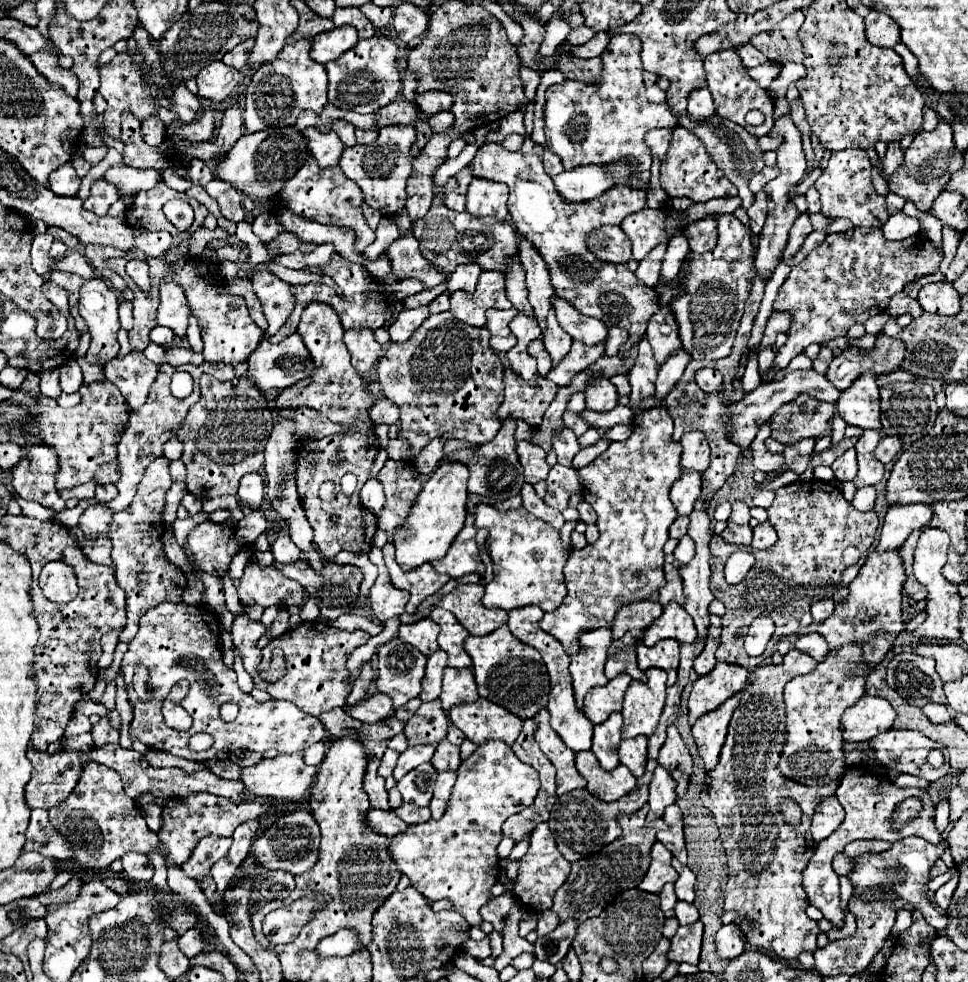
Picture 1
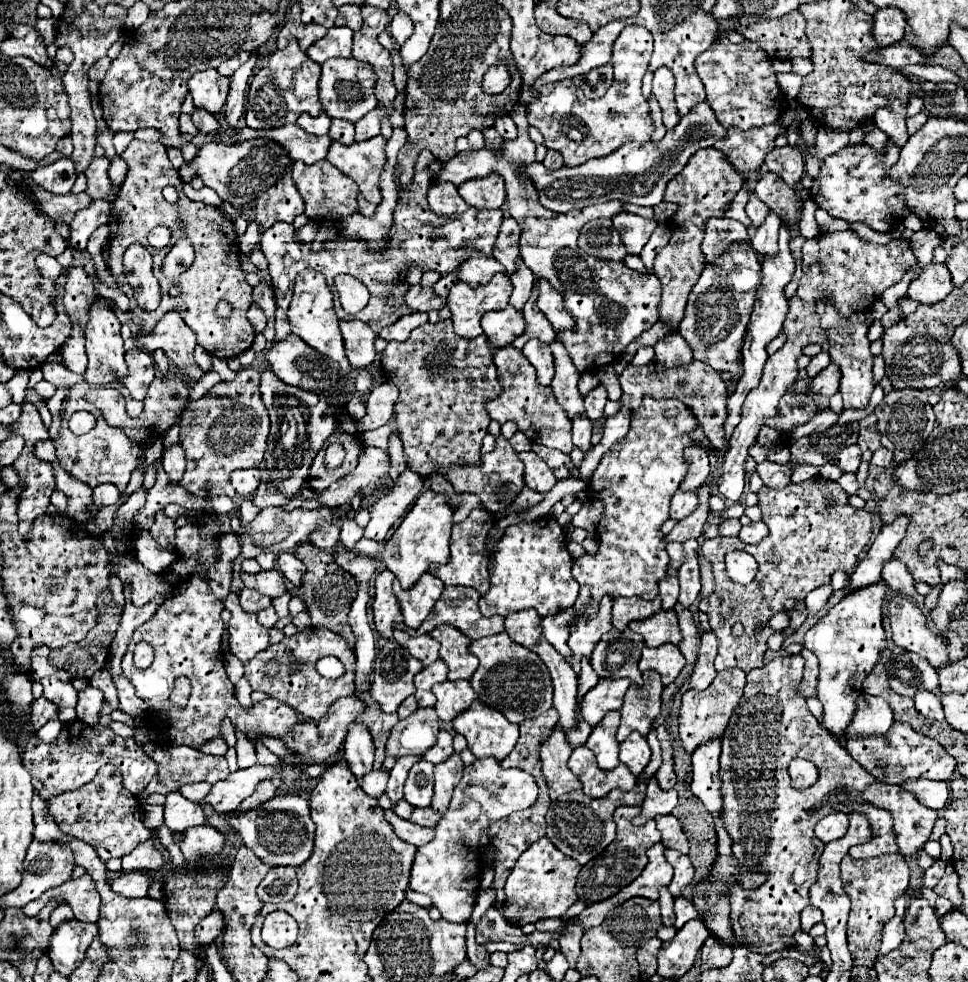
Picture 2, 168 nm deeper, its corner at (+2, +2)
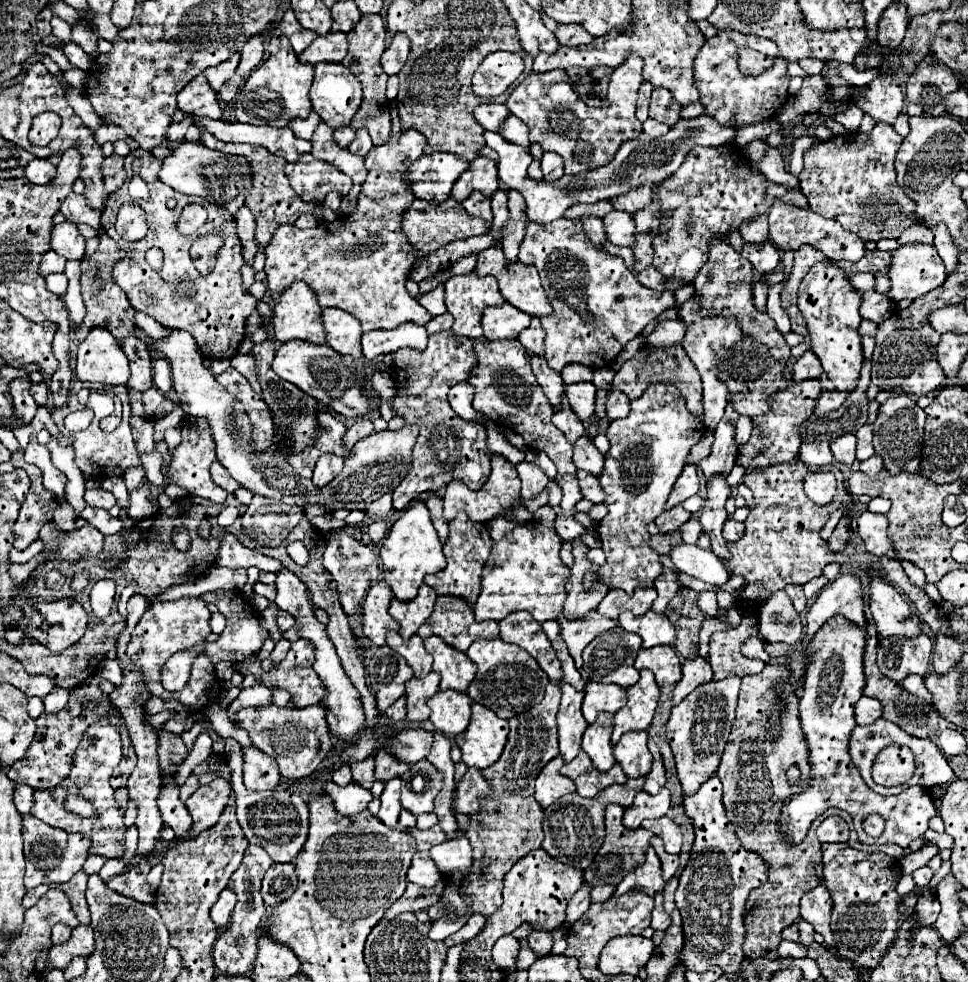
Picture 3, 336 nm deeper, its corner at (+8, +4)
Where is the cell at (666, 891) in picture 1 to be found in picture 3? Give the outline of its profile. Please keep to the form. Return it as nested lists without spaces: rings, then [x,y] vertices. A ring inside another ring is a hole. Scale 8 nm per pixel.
[[[658,893],[654,897],[654,911],[652,911],[652,923],[650,923],[650,927],[656,929],[656,931],[664,931],[668,925],[670,925],[670,915],[664,911],[664,907],[662,907],[662,895]]]

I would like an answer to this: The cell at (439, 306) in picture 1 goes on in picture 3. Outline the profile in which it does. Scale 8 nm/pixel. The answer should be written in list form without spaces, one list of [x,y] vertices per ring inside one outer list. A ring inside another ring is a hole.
[[[444,313],[444,315],[434,317],[434,319],[432,319],[432,321],[426,325],[426,331],[428,331],[430,335],[440,333],[440,331],[448,331],[448,329],[452,327],[452,323],[454,323],[452,315],[450,315],[450,313]]]

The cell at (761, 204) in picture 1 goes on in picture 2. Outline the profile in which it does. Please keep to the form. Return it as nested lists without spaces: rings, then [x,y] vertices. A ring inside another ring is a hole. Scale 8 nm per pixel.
[[[774,211],[768,213],[766,221],[756,227],[748,227],[748,241],[752,243],[752,249],[760,255],[772,255],[778,251],[778,229],[780,229],[780,217],[774,215]]]

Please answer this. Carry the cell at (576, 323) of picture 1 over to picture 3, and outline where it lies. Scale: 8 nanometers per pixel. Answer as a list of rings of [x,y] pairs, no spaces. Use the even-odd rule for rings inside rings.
[[[490,247],[482,253],[478,253],[478,263],[476,263],[476,273],[480,277],[484,275],[494,275],[500,283],[500,291],[502,291],[502,297],[514,305],[516,309],[528,313],[528,315],[534,315],[534,317],[540,317],[540,315],[548,315],[552,313],[552,305],[548,303],[548,297],[544,295],[544,289],[540,285],[540,277],[538,277],[538,271],[536,267],[532,265],[524,265],[520,261],[508,261],[502,253],[500,247]]]

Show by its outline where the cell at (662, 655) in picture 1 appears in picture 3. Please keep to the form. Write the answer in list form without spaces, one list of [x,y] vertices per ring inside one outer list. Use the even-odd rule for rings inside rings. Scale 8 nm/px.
[[[658,645],[654,649],[640,649],[634,661],[636,669],[650,669],[660,687],[676,685],[682,679],[680,659],[670,645]]]

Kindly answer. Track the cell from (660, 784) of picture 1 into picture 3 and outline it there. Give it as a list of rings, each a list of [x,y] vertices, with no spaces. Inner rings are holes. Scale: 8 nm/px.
[[[662,787],[656,797],[640,791],[632,807],[624,811],[624,825],[628,829],[638,829],[644,819],[660,819],[666,815],[668,809],[670,809],[670,791],[666,787]]]

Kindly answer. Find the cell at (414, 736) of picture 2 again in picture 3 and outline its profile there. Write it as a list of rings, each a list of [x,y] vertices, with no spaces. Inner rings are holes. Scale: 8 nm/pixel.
[[[378,751],[376,755],[376,767],[374,767],[374,777],[376,781],[390,781],[394,777],[402,777],[408,771],[406,763],[396,763],[396,759],[392,759],[392,755],[388,755],[388,751]]]

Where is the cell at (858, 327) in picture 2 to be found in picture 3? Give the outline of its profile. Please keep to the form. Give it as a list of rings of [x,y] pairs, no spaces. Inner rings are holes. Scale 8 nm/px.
[[[830,261],[816,263],[812,271],[806,273],[798,289],[798,309],[808,325],[812,353],[820,359],[830,381],[840,391],[852,391],[856,387],[860,377],[860,367],[864,361],[858,335],[858,325],[862,321],[858,313],[860,303],[862,299],[848,283],[846,273],[840,271],[840,267]]]

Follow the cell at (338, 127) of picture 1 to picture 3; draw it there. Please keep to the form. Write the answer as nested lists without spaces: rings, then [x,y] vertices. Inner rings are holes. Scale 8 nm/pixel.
[[[340,127],[334,131],[334,141],[340,145],[340,147],[348,147],[356,137],[356,131],[352,127]]]

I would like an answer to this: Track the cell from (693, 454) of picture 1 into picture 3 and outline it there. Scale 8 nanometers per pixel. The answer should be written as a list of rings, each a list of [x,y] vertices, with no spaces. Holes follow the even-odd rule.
[[[686,465],[682,475],[678,477],[678,481],[674,483],[674,489],[666,501],[666,509],[672,509],[676,505],[680,505],[682,501],[686,501],[688,497],[698,493],[698,475],[696,475],[696,467],[694,465]]]

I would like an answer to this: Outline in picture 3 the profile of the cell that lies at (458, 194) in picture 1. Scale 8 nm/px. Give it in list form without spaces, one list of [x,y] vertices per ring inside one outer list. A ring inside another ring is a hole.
[[[414,199],[410,203],[410,207],[404,211],[400,227],[402,227],[402,233],[406,235],[408,243],[412,245],[412,251],[418,257],[422,257],[422,255],[430,255],[430,253],[438,251],[440,247],[444,247],[450,241],[486,235],[486,233],[490,233],[492,223],[486,223],[480,217],[470,217],[456,199],[448,199],[448,201],[440,203],[440,207],[436,207],[436,203],[424,203],[420,199]]]

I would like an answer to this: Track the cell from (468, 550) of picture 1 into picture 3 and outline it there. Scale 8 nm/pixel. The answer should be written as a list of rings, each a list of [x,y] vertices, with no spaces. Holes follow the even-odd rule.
[[[460,513],[450,523],[450,537],[448,537],[448,543],[444,545],[446,569],[436,575],[428,575],[428,579],[424,579],[424,583],[430,585],[438,595],[462,597],[466,603],[474,605],[478,599],[478,593],[480,593],[480,573],[484,569],[484,563],[488,561],[490,549],[492,549],[492,537],[488,533],[488,525],[472,523],[472,519],[468,519],[468,515]]]

